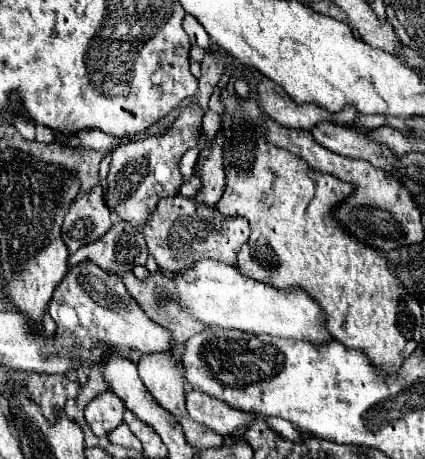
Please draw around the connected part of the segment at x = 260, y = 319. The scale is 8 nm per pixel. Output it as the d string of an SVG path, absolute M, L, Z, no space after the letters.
M196 261L192 267L188 267L182 273L166 273L174 287L176 287L176 297L178 297L178 305L192 315L194 319L198 319L200 323L212 327L212 329L238 329L238 331L246 331L246 333L254 333L254 335L274 335L274 337L292 337L292 339L306 339L306 341L314 341L314 343L324 343L330 341L332 337L328 335L328 331L324 331L322 327L322 309L318 309L318 303L312 303L312 299L302 293L302 291L292 291L292 293L280 293L274 287L268 287L264 283L258 283L254 279L248 279L244 275L240 275L240 271L232 265L226 263L218 263L218 261Z

